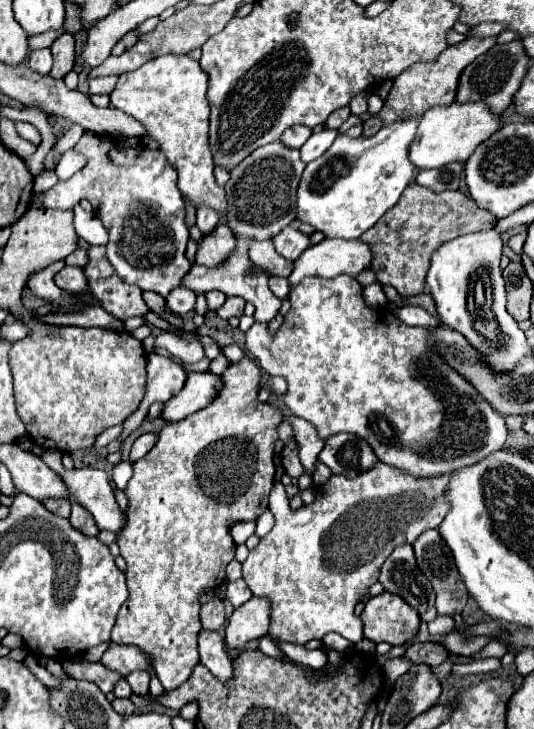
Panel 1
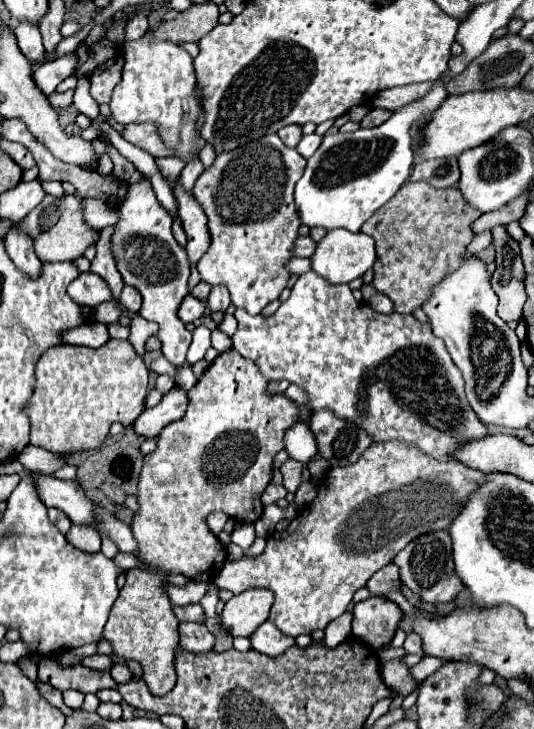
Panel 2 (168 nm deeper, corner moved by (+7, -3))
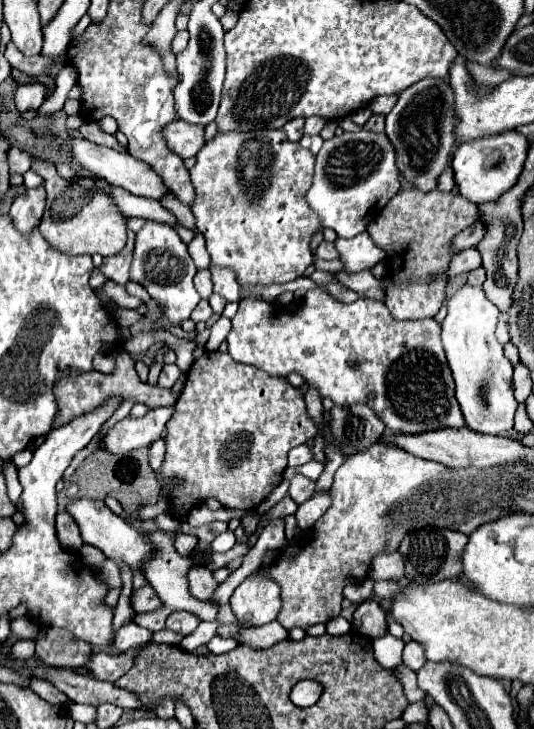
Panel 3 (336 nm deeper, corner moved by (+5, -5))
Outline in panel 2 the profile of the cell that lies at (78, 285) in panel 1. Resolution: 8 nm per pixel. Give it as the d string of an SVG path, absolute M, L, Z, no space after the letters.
M80 272L80 276L68 286L68 296L76 300L76 304L84 304L90 308L96 308L106 300L114 300L108 284L92 272Z

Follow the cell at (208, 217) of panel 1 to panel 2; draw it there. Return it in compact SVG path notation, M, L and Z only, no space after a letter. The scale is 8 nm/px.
M198 158L192 160L192 162L188 162L188 164L184 166L184 170L182 170L182 174L180 174L180 184L182 184L182 188L184 188L186 192L192 192L194 182L196 182L196 178L200 176L200 172L204 172L204 166L202 166L202 162L200 162Z

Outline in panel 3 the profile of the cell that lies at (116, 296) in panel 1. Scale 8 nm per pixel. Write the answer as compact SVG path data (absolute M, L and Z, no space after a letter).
M132 232L132 242L128 238L126 246L116 254L116 256L108 256L104 258L100 270L104 276L108 276L110 280L118 282L118 284L126 284L128 272L130 272L130 262L132 262L132 252L134 252L134 232Z

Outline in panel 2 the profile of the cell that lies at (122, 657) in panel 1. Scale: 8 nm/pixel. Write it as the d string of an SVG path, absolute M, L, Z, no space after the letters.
M94 654L94 656L88 656L82 660L82 666L94 668L94 670L108 670L108 668L112 668L112 664L114 664L112 656L100 656L100 654Z

